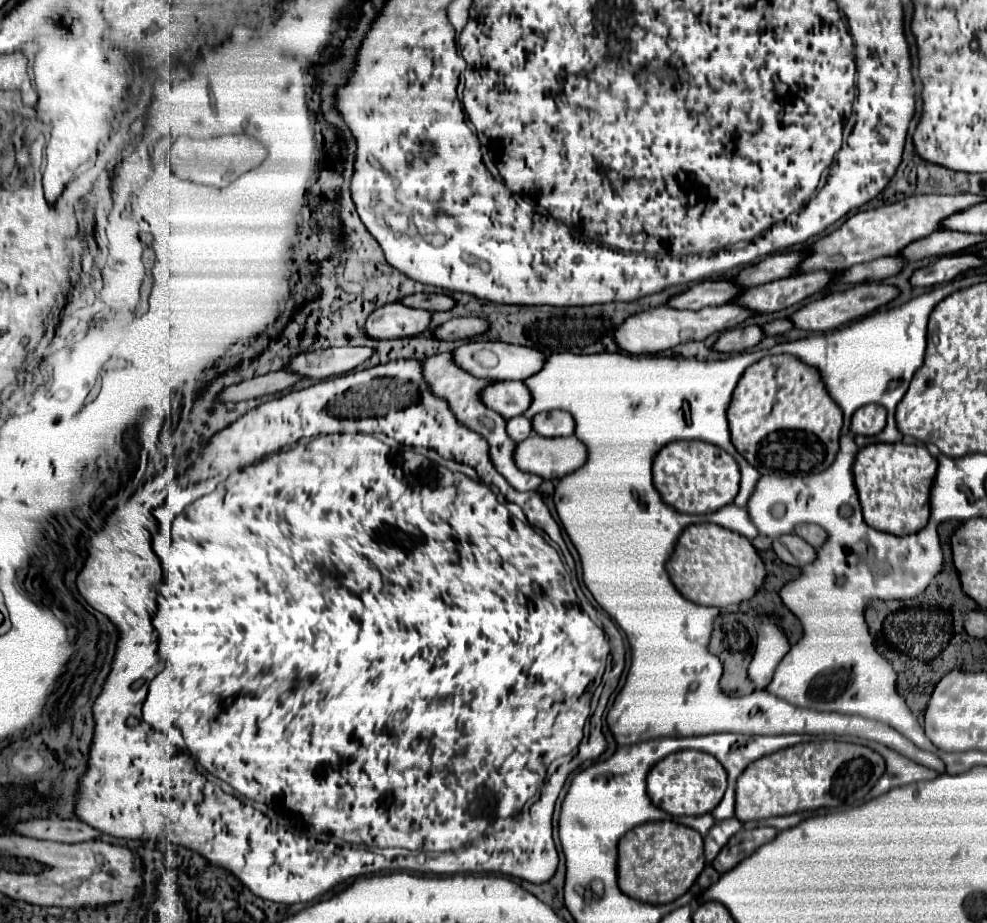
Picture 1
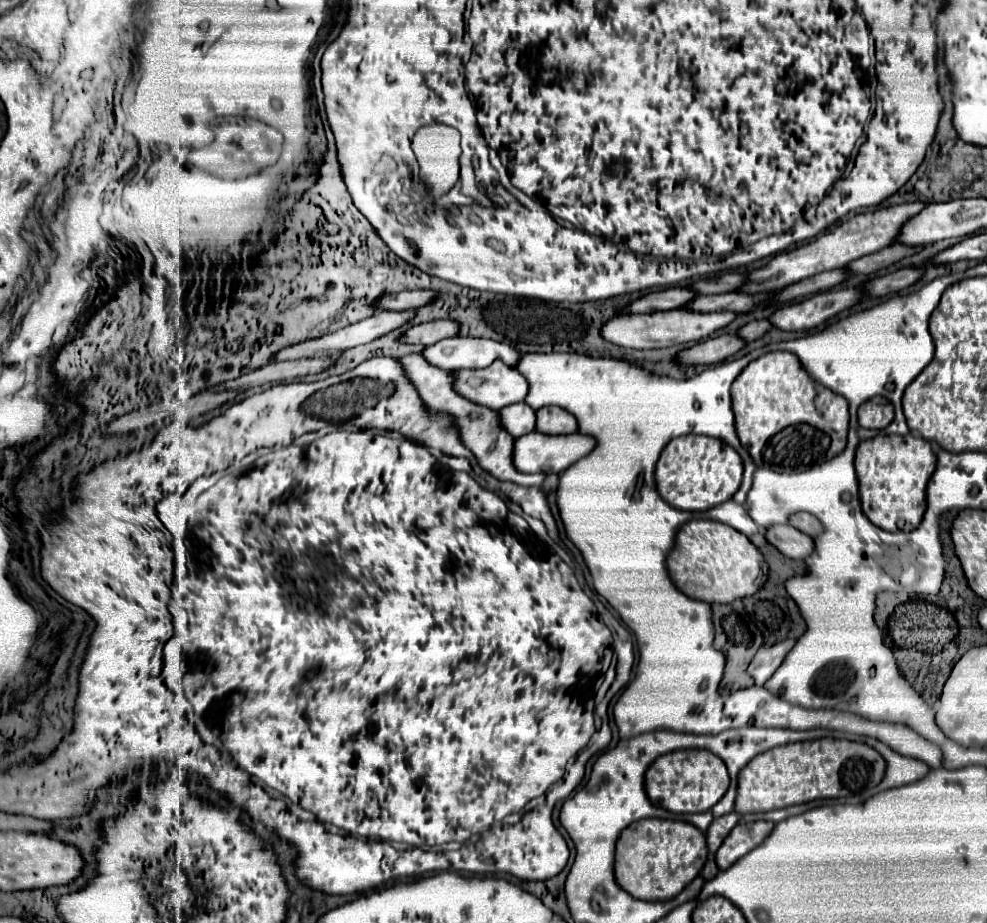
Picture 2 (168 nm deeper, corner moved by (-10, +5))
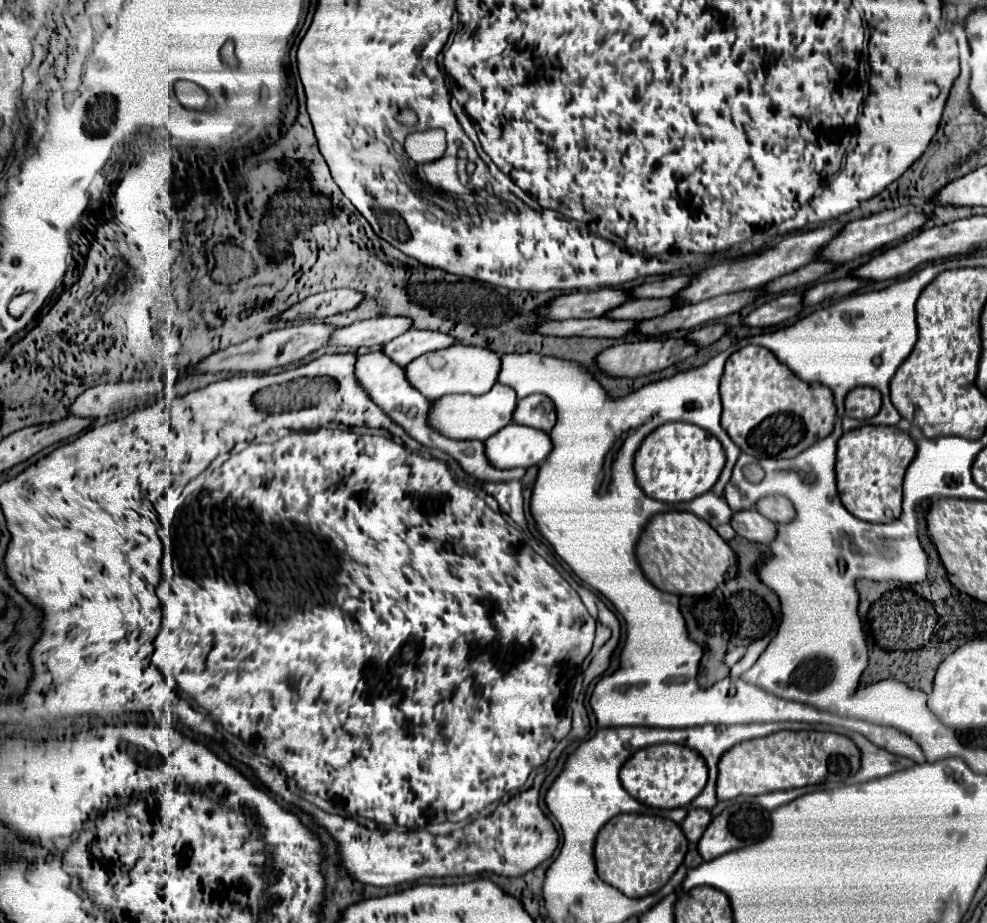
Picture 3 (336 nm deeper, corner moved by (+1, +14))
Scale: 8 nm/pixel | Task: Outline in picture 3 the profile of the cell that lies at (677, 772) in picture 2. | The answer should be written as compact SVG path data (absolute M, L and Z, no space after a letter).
M656 744L646 746L630 756L620 770L620 782L624 790L638 802L652 808L680 808L688 806L706 786L708 768L704 758L680 744Z

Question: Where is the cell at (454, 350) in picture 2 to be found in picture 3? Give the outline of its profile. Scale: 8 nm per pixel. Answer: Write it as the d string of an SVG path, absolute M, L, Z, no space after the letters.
M410 330L388 344L382 346L382 352L396 364L408 364L408 360L414 360L416 356L422 356L422 352L440 350L446 346L454 346L456 340L448 340L442 332L428 332L428 330Z

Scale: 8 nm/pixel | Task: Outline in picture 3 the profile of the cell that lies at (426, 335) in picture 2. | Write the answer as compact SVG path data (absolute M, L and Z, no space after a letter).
M382 316L360 320L350 326L336 328L330 334L328 344L342 348L360 348L360 346L384 346L388 340L410 330L410 320L402 316Z

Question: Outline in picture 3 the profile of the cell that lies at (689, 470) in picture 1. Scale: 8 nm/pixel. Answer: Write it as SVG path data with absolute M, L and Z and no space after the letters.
M668 422L642 440L634 454L634 472L638 486L648 498L674 504L708 492L718 480L724 460L722 444L710 432L686 422Z

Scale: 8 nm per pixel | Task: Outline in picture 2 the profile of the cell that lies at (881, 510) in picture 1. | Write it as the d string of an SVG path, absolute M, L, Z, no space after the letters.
M877 435L861 441L855 453L861 505L867 519L885 531L913 531L927 511L927 483L935 473L937 457L931 443L913 435Z

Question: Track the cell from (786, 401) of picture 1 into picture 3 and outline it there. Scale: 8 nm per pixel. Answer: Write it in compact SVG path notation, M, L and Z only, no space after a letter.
M744 346L726 360L720 380L722 428L750 456L792 458L828 436L834 428L836 406L830 388L810 384L776 360L762 346Z

